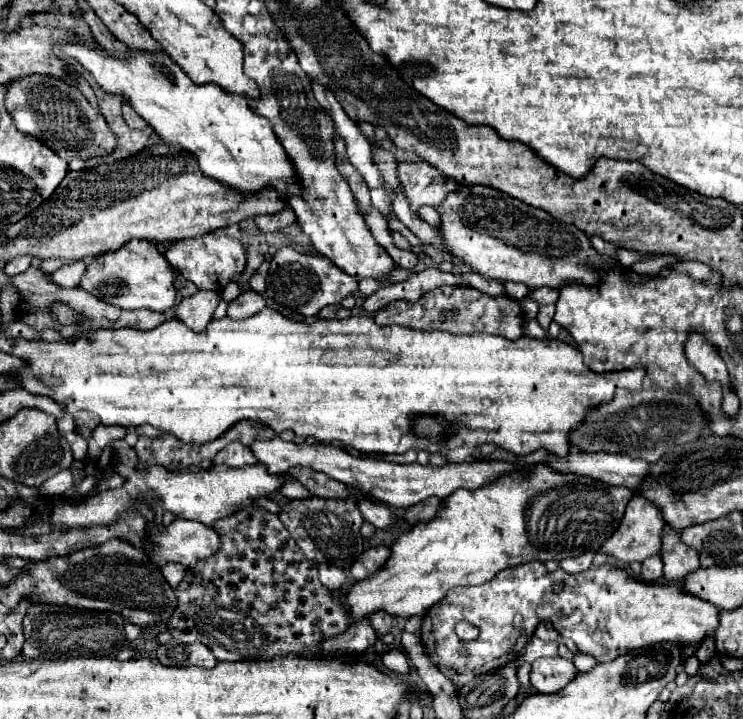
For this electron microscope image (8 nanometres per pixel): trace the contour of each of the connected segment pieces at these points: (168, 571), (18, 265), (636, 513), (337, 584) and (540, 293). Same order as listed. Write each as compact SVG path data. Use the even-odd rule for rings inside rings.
M168 562L168 564L164 564L160 570L164 572L164 578L170 582L172 588L176 588L178 582L180 582L180 580L184 578L184 574L186 574L186 568L180 566L180 564L176 564L176 562Z
M22 256L22 258L14 258L14 260L10 260L8 264L6 264L6 272L8 272L8 276L16 276L16 274L22 274L28 266L30 266L30 256Z
M634 496L628 502L628 506L626 506L626 514L624 514L620 526L604 542L604 546L598 552L614 556L616 560L622 560L626 564L630 564L630 562L644 562L646 558L656 556L660 552L660 544L662 544L660 532L662 532L662 528L664 528L664 520L662 520L660 510L652 502L648 502L644 496Z
M328 564L318 566L318 576L320 576L320 582L330 590L340 590L344 580L346 580L346 576L344 576L344 572L340 568L328 566Z
M532 290L530 298L536 300L540 306L544 306L544 304L556 304L558 290Z

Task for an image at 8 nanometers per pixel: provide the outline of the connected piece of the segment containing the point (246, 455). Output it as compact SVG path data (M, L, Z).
M234 442L228 448L224 448L224 452L218 454L218 462L232 466L232 468L240 468L248 464L258 464L258 458L252 454L250 448L242 446L240 442Z

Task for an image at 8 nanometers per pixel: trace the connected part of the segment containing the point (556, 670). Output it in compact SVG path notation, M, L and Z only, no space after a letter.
M560 656L556 658L538 658L532 664L530 682L532 686L542 694L552 694L562 690L572 678L576 678L578 670L570 660L564 660Z

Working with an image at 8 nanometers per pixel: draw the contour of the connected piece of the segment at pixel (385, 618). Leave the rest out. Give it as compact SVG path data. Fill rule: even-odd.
M376 612L376 614L370 614L370 622L374 626L374 630L382 636L390 630L390 622L392 622L392 616L390 614L384 614L384 612Z

